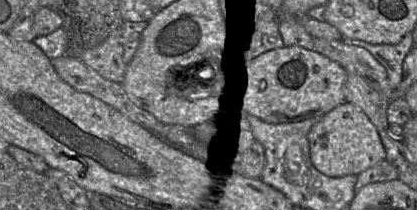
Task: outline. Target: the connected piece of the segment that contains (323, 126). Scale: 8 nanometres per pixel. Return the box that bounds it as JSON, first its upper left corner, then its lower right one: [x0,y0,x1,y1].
[308,101,386,177]

